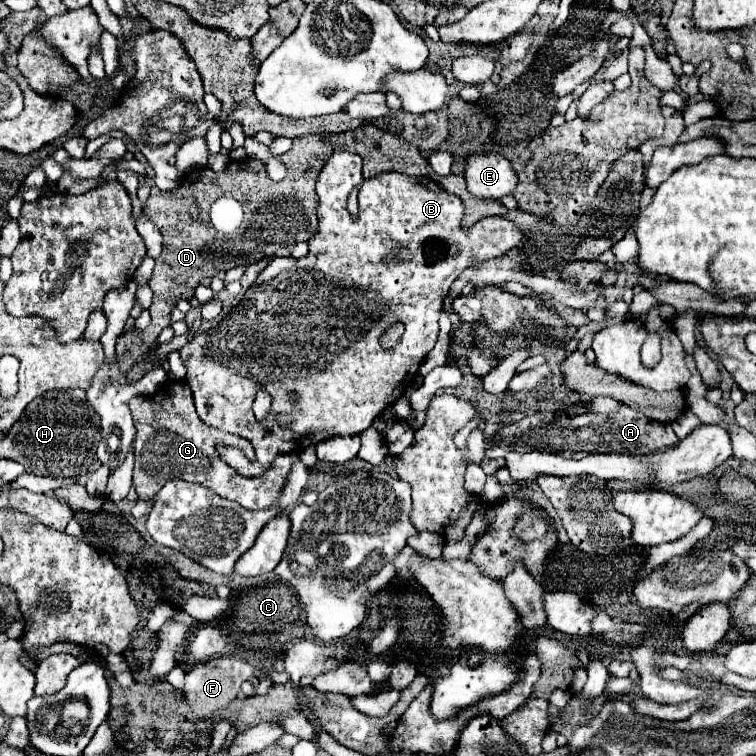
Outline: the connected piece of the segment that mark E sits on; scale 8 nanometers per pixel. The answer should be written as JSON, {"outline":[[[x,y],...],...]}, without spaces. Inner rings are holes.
{"outline":[[[502,154],[468,156],[464,178],[468,192],[484,200],[500,200],[518,186],[518,174]]]}

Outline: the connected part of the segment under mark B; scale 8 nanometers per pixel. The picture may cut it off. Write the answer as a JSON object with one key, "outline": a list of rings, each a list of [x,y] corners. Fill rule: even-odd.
{"outline":[[[334,152],[328,160],[328,164],[322,168],[322,174],[318,176],[318,182],[316,182],[316,192],[318,192],[318,218],[320,218],[320,224],[318,224],[318,234],[314,238],[310,238],[310,254],[306,258],[298,258],[298,260],[270,260],[270,264],[260,272],[258,280],[254,282],[254,286],[248,288],[248,292],[244,294],[242,302],[228,314],[222,318],[220,324],[216,324],[214,328],[202,332],[202,334],[196,334],[182,350],[182,362],[184,366],[188,368],[188,374],[186,374],[186,382],[188,386],[192,388],[194,392],[194,400],[196,400],[196,412],[198,416],[202,418],[204,424],[208,426],[214,426],[214,428],[220,428],[224,432],[232,432],[232,434],[238,434],[238,436],[244,436],[248,438],[252,444],[254,444],[254,450],[256,450],[256,459],[250,464],[250,470],[246,472],[248,476],[260,476],[262,475],[268,466],[272,464],[274,456],[278,456],[278,452],[302,452],[306,446],[310,444],[318,444],[326,438],[332,438],[332,436],[338,436],[338,434],[348,434],[348,436],[356,436],[360,432],[364,432],[366,428],[372,426],[374,418],[380,416],[390,404],[394,404],[408,388],[410,384],[414,382],[414,376],[418,374],[418,368],[420,364],[424,362],[426,354],[434,348],[436,344],[436,338],[438,338],[438,312],[440,312],[440,306],[442,306],[442,300],[444,296],[448,294],[452,282],[460,276],[460,272],[464,268],[468,268],[470,264],[474,262],[480,262],[480,260],[490,260],[490,258],[496,258],[496,256],[502,256],[506,254],[508,250],[512,250],[514,246],[518,246],[518,242],[522,240],[522,230],[508,218],[502,218],[502,216],[490,216],[490,218],[482,218],[478,220],[470,232],[462,232],[460,230],[460,220],[462,220],[462,214],[464,214],[464,208],[462,208],[462,202],[458,196],[452,196],[448,194],[446,190],[442,190],[438,184],[430,182],[430,178],[424,178],[424,176],[406,176],[406,174],[398,174],[398,172],[384,172],[384,174],[378,174],[374,178],[364,178],[360,176],[358,182],[352,182],[350,186],[346,184],[346,190],[344,190],[344,196],[340,198],[338,194],[338,158],[354,158],[352,154],[348,152]],[[352,188],[358,188],[358,204],[360,204],[360,210],[358,210],[358,218],[354,222],[352,214],[348,212],[346,208],[346,194],[352,190]],[[392,322],[402,322],[406,324],[406,332],[400,340],[400,344],[394,348],[394,350],[384,350],[378,342],[380,334],[392,324]],[[260,388],[266,388],[270,394],[272,394],[272,414],[270,418],[266,420],[256,420],[254,418],[254,412],[252,412],[252,402],[254,402],[254,396]],[[294,390],[298,394],[298,402],[296,406],[290,404],[288,400],[288,392]],[[282,412],[288,412],[292,416],[292,424],[288,426],[280,426],[276,416],[282,414]]]}

